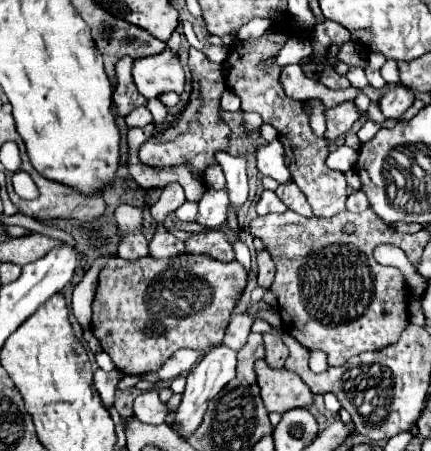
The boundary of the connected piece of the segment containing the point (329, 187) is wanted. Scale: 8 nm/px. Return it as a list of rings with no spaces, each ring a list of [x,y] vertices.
[[[273,24],[261,38],[233,44],[229,58],[223,62],[223,74],[225,74],[227,88],[241,98],[241,108],[245,112],[259,112],[263,122],[271,124],[277,130],[277,134],[279,134],[277,138],[285,146],[287,158],[291,162],[289,168],[291,168],[293,180],[299,186],[299,190],[307,196],[307,202],[309,202],[313,214],[319,218],[331,218],[331,216],[339,214],[341,210],[345,210],[347,182],[345,182],[343,174],[327,168],[327,164],[325,164],[325,160],[329,156],[329,140],[313,134],[307,112],[303,110],[303,102],[293,100],[285,94],[283,86],[279,82],[281,66],[271,66],[271,68],[263,66],[269,58],[277,56],[277,52],[283,48],[283,44],[287,40],[289,40],[287,28]]]

